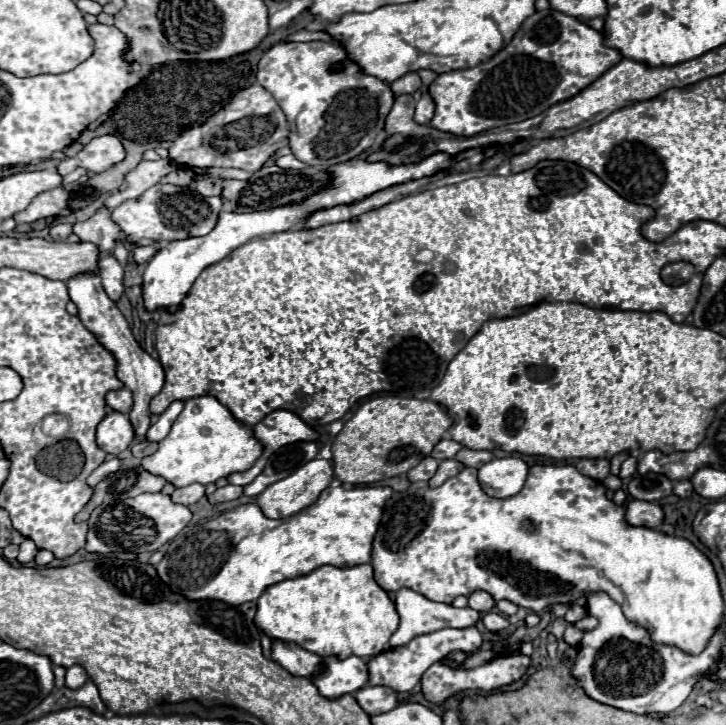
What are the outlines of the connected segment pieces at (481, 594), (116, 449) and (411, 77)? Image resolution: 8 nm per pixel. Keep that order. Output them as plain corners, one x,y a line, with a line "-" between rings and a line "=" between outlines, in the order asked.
479,589
479,591
473,591
469,595
469,607
479,611
479,613
489,613
495,607
495,601
493,601
493,597
487,591
=
111,409
97,425
97,445
105,453
119,455
133,443
133,439
135,439
135,431
125,413
=
405,73
403,77
393,81
393,93
403,95
403,93
415,93
421,87
421,79
417,73

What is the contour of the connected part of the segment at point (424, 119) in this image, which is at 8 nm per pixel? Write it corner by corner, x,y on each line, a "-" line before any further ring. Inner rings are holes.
425,91
421,95
421,99
417,101
417,107
415,107
415,123
419,125
429,125
429,121
433,119
433,111
435,111
435,103
431,99
431,95

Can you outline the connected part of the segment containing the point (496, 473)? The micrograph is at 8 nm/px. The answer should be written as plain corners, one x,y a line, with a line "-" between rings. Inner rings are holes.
519,457
491,459
479,469
479,485
489,497
513,497
523,489
525,479
527,463

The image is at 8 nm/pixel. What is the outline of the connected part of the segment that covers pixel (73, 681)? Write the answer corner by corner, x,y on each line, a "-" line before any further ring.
73,665
67,669
67,687
69,689
77,689
83,687
83,683
87,681
87,673
81,665

